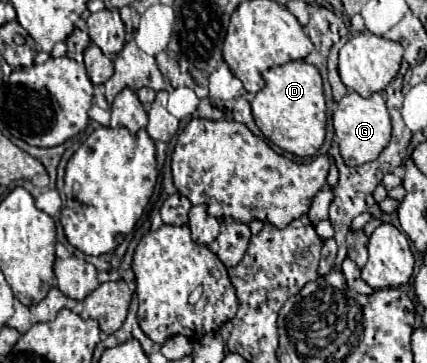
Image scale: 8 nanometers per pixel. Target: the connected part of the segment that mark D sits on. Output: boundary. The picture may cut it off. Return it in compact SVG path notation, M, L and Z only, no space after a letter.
M292 60L282 66L268 68L264 72L266 86L256 92L252 104L252 116L262 134L294 156L314 156L326 134L326 104L322 92L322 78L318 68L304 60Z

